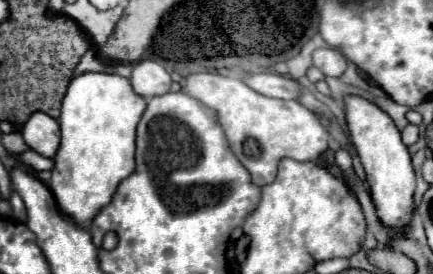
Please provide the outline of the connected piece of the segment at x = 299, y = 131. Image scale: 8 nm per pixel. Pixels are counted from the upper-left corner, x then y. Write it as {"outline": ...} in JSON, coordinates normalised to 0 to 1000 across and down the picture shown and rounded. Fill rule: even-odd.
{"outline":[[[450,266],[427,288],[427,339],[478,383],[501,412],[506,456],[515,464],[533,551],[580,631],[589,675],[607,682],[635,661],[640,595],[654,573],[681,588],[714,588],[755,551],[760,485],[737,427],[700,391],[691,369],[658,369],[612,354],[570,318],[557,288],[501,274],[501,266]]]}

